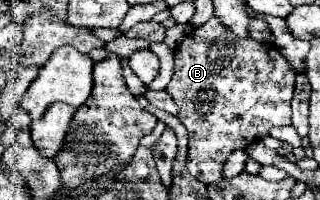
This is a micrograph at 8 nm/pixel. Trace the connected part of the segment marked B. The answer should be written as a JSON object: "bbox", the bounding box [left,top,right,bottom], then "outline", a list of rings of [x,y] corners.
{"bbox":[165,16,297,184],"outline":[[[215,16],[207,24],[191,30],[175,48],[175,70],[169,86],[165,88],[165,92],[179,106],[179,120],[189,132],[189,172],[205,184],[215,184],[221,180],[223,164],[231,152],[251,146],[267,136],[275,126],[289,126],[295,76],[297,72],[273,44],[267,48],[263,42],[257,42],[249,36],[233,36],[233,32],[229,32],[229,28],[225,28]]]}

